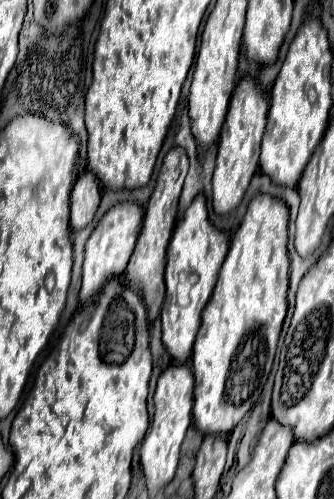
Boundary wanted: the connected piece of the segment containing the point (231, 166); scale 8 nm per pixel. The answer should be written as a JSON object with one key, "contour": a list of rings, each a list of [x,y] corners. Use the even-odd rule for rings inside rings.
{"contour":[[[243,78],[231,96],[227,120],[223,124],[217,144],[219,152],[217,152],[217,168],[213,174],[213,206],[215,212],[221,216],[233,212],[241,204],[243,194],[249,188],[253,174],[257,172],[267,110],[269,110],[269,100],[265,98],[265,94],[259,92],[257,84],[251,78]]]}

